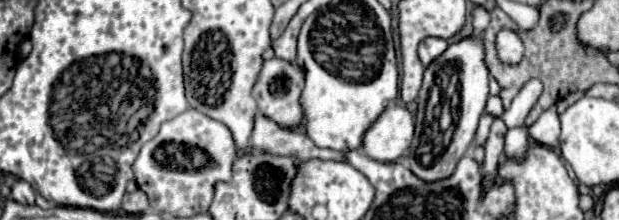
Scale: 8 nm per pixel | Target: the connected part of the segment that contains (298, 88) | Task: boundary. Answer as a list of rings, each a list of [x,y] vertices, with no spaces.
[[[273,57],[263,63],[263,69],[255,81],[253,97],[257,99],[257,107],[265,117],[273,119],[283,127],[293,129],[303,123],[303,109],[299,103],[301,91],[303,91],[303,71],[295,63],[287,63],[283,59]]]

